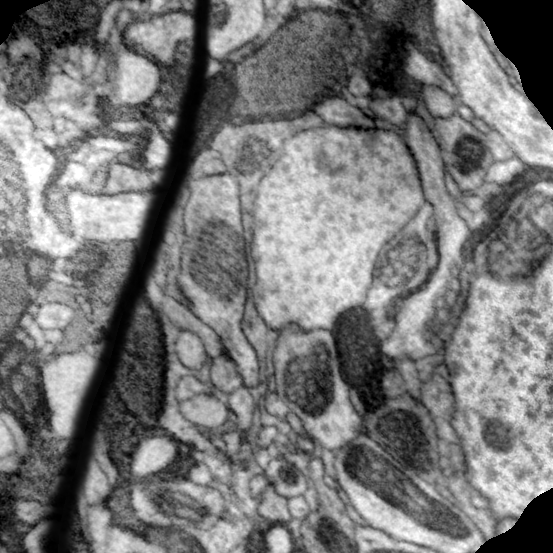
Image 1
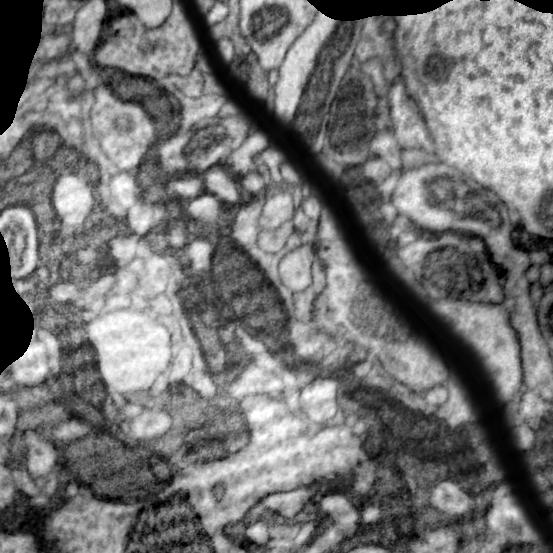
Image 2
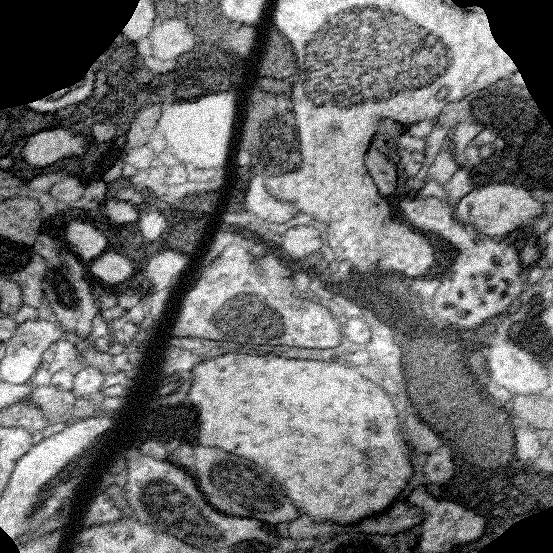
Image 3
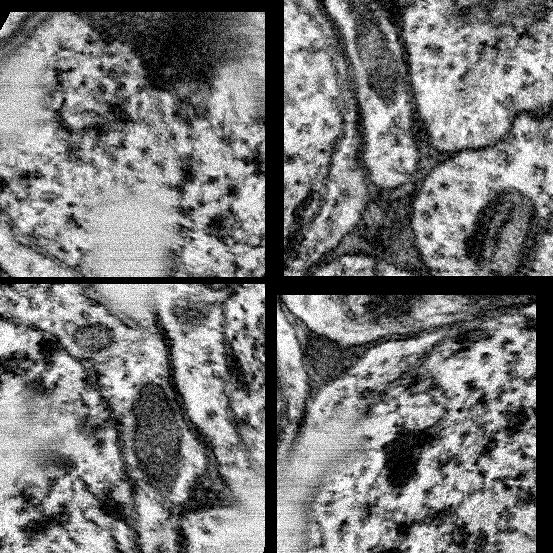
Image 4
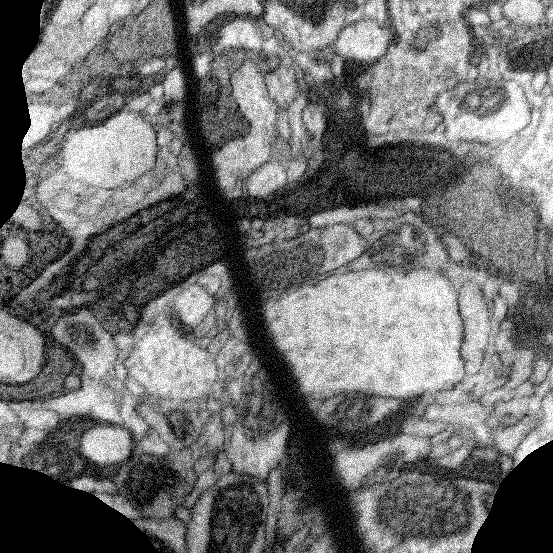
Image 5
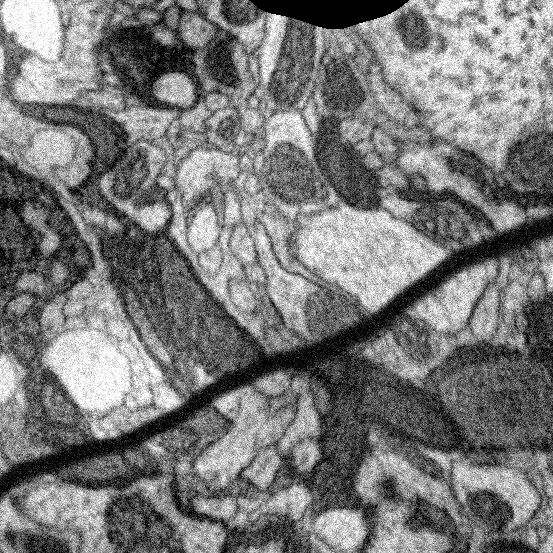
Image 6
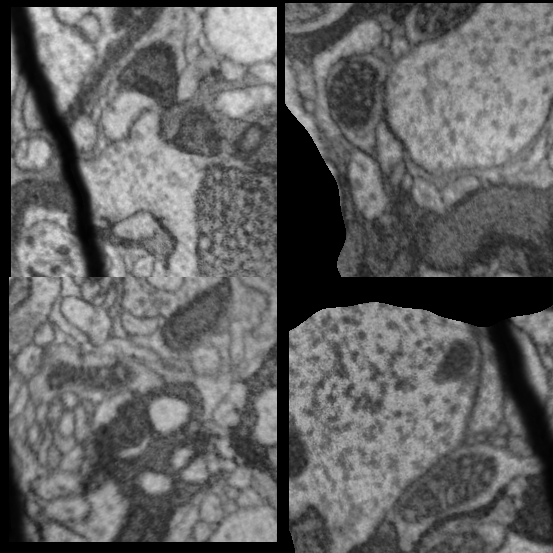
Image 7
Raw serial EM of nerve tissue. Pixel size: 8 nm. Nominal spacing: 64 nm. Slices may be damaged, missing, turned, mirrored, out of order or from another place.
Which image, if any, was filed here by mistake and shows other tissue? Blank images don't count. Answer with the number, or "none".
4

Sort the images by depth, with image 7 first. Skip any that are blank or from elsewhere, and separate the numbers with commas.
7, 3, 2, 1, 6, 5

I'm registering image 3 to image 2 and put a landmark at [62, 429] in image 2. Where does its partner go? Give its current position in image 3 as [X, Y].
[244, 35]

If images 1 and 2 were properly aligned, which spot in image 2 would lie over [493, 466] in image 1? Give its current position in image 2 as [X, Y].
[414, 49]

